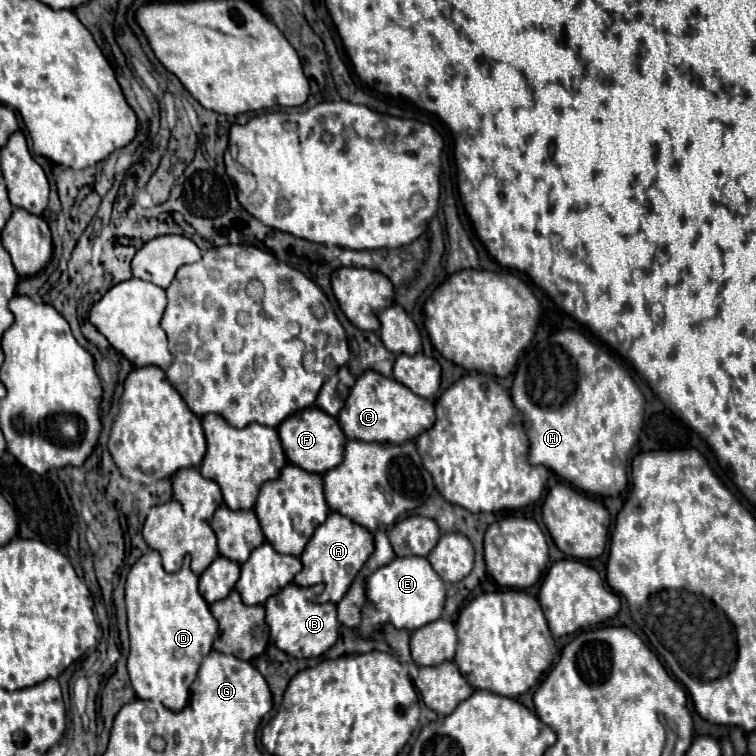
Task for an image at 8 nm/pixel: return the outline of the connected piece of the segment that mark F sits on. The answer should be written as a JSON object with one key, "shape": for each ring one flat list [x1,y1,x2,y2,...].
{"shape":[[315,406,305,408,305,410,289,416,277,430,281,436,285,456,291,464,297,464,299,468,305,468,307,472,313,472,313,474,325,474,327,470,341,464,347,436,343,434,339,422,333,416,329,416,327,412,321,412]]}

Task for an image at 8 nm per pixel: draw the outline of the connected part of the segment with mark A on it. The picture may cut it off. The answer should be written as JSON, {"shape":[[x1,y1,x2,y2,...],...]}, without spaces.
{"shape":[[331,512,329,520,325,520,325,524,321,524,321,528,317,528,309,538,309,544,301,554,303,570,295,576,295,584,301,588,323,584,325,588,315,600,337,604,349,590,351,582,355,580,355,576,359,574,361,566,367,562,371,552,373,552,373,534,361,528,359,524,353,524,347,516]]}

